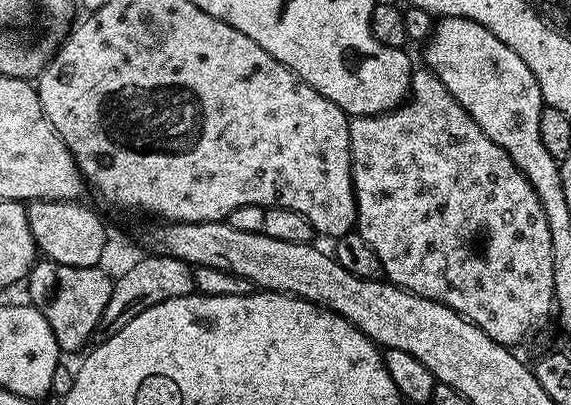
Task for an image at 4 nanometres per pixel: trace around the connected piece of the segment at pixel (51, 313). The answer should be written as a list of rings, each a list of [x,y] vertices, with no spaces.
[[[43,258],[35,263],[27,275],[25,287],[31,295],[30,303],[39,308],[41,314],[45,314],[45,322],[49,322],[53,338],[57,338],[60,353],[79,351],[82,353],[92,343],[91,335],[97,330],[100,331],[105,306],[109,306],[113,283],[113,276],[105,269],[103,266],[94,268],[65,266]]]

